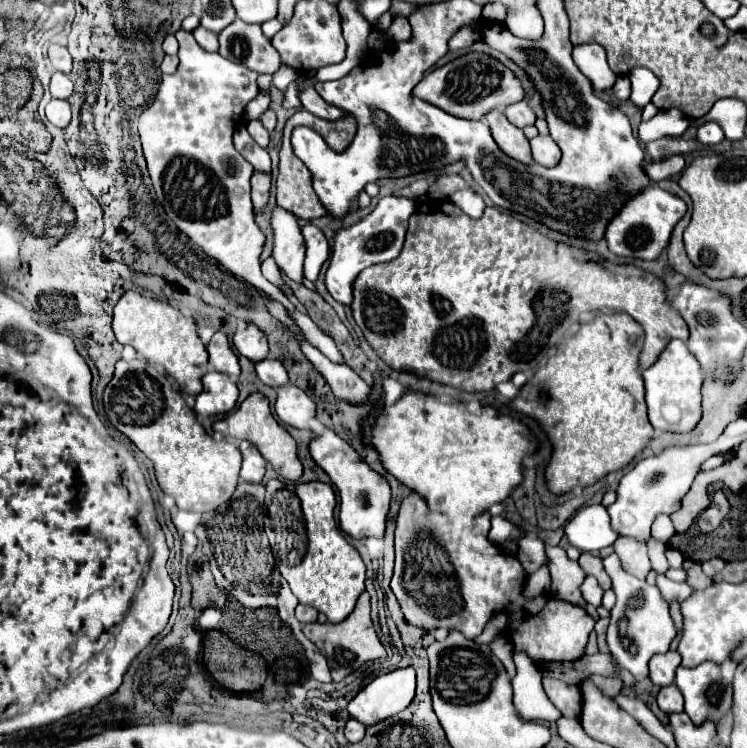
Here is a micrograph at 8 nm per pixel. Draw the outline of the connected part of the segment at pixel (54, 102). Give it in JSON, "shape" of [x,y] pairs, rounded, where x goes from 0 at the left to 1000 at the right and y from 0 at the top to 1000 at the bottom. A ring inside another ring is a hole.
{"shape":[[[68,132],[63,138],[63,143],[60,143],[60,151],[63,151],[66,164],[71,164],[79,172],[87,172],[92,167],[92,162],[95,162],[92,138],[84,135],[84,132]]]}

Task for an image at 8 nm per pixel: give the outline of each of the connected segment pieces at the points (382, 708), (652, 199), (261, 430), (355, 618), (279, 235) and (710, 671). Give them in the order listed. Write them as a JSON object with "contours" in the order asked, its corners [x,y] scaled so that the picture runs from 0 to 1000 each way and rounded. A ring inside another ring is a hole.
{"contours":[[[[529,894],[502,905],[470,940],[465,951],[486,969],[507,967],[548,945],[556,932],[556,894]]],[[[869,247],[869,253],[858,253],[853,263],[845,263],[837,271],[837,279],[815,295],[810,309],[810,322],[815,328],[815,336],[829,344],[853,344],[853,346],[880,346],[885,336],[893,330],[896,317],[906,295],[917,287],[920,271],[877,247]]],[[[336,525],[323,541],[317,549],[307,552],[304,557],[293,560],[285,566],[285,576],[293,576],[296,582],[308,584],[309,588],[336,590],[347,603],[349,608],[365,622],[365,627],[379,638],[379,640],[390,640],[390,643],[398,643],[406,632],[406,622],[398,611],[398,592],[395,587],[371,566],[371,560],[365,557],[363,552],[363,541],[360,541],[360,533],[349,525]]],[[[491,790],[483,793],[473,820],[462,830],[456,830],[456,833],[411,833],[411,836],[406,836],[406,846],[440,881],[446,910],[456,910],[462,902],[467,902],[470,897],[475,897],[478,892],[483,892],[491,884],[515,878],[515,865],[510,862],[510,857],[499,841],[497,825],[494,825],[494,793]]],[[[365,279],[365,346],[373,360],[390,373],[406,381],[406,349],[408,349],[408,322],[403,306],[398,301],[398,290],[382,279]]],[[[944,884],[933,892],[909,892],[906,894],[906,908],[904,908],[906,918],[912,921],[914,932],[917,932],[917,953],[925,959],[925,964],[930,969],[938,969],[944,964],[954,964],[963,967],[965,961],[971,961],[979,951],[979,916],[968,910],[965,905],[965,889],[960,889],[957,884]]]]}

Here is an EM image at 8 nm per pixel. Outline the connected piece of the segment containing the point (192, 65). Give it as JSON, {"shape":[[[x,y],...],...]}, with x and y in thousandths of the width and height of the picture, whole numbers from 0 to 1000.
{"shape":[[[242,39],[234,49],[240,55],[240,90],[232,100],[218,100],[205,138],[186,156],[186,180],[210,266],[240,309],[312,368],[352,389],[363,402],[376,405],[419,464],[446,485],[459,485],[459,475],[446,453],[430,445],[408,418],[398,416],[384,394],[363,381],[347,360],[355,314],[341,298],[336,274],[333,239],[339,223],[312,194],[312,175],[320,167],[331,138],[347,124],[341,111],[344,98],[296,76],[293,71],[269,66],[253,41]]]}

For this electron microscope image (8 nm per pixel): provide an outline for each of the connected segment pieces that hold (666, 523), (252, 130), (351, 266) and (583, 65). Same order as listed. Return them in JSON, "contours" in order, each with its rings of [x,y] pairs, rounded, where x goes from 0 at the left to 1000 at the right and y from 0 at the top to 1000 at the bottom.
{"contours":[[[[885,689],[874,699],[874,718],[885,726],[896,726],[896,721],[904,715],[904,707],[898,702],[898,694],[893,689]]],[[[333,162],[333,164],[331,164],[331,175],[333,175],[333,180],[336,180],[349,197],[357,197],[357,191],[360,191],[360,178],[357,178],[357,172],[349,167],[349,162]]],[[[513,263],[507,274],[502,277],[499,285],[494,285],[489,293],[483,293],[478,301],[467,306],[456,306],[448,314],[448,338],[443,346],[443,357],[435,370],[435,381],[440,392],[459,408],[470,405],[470,381],[475,370],[489,360],[502,352],[523,349],[526,344],[534,341],[539,322],[542,322],[542,309],[545,309],[545,295],[556,285],[556,269],[545,263]]],[[[772,60],[767,63],[767,82],[775,87],[778,98],[794,111],[797,119],[810,122],[823,114],[826,100],[815,92],[810,68],[802,60]]]]}

